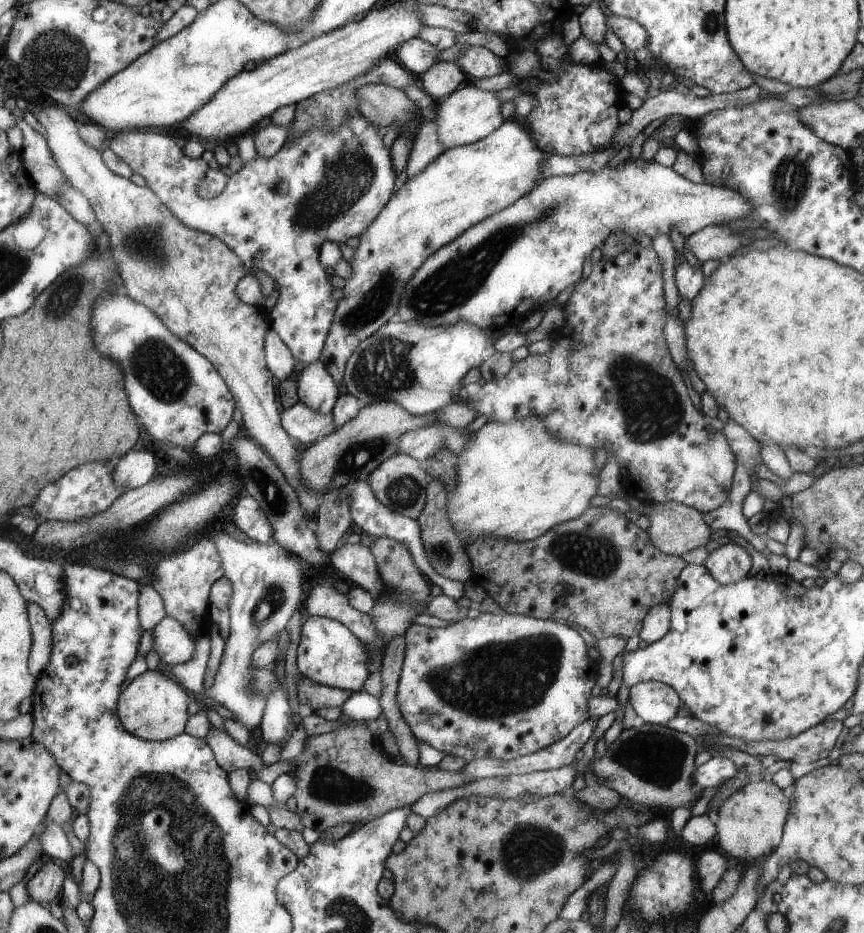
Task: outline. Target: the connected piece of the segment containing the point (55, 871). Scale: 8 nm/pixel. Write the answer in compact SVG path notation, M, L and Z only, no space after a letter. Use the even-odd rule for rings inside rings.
M54 863L46 864L28 884L31 899L51 908L61 902L67 880L64 868Z

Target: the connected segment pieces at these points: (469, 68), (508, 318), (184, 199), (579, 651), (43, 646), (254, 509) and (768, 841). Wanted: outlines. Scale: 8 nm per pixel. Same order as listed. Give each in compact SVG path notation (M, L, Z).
M467 46L455 63L462 71L477 79L492 77L508 70L506 58L499 58L483 46Z
M629 155L628 159L622 166L618 168L609 168L608 166L602 168L602 172L580 172L574 175L568 176L552 176L542 180L533 192L522 196L522 199L516 200L510 207L504 208L501 212L491 215L489 218L474 224L472 228L464 232L462 236L458 236L456 240L452 240L450 244L446 244L445 247L440 248L438 252L434 252L432 256L416 272L414 276L406 282L408 286L404 288L402 292L401 307L398 308L397 315L393 317L393 321L411 322L416 320L418 324L423 326L450 326L450 324L456 324L458 320L466 320L470 324L476 324L480 328L488 329L491 331L507 331L517 328L523 319L529 315L534 314L538 310L543 310L550 302L555 300L558 295L570 286L575 286L582 278L584 270L584 261L588 254L596 247L602 247L606 238L612 234L612 232L626 232L630 236L635 237L638 234L646 234L652 238L656 234L667 234L668 236L677 237L679 239L688 238L694 235L696 232L701 231L702 228L708 226L718 226L726 222L736 221L744 218L755 217L754 204L742 196L740 192L731 190L730 188L712 185L710 183L694 184L690 180L686 180L684 176L680 176L678 172L675 172L672 167L662 166L658 164L656 160L644 160L642 156L632 160L632 156Z
M360 112L352 114L352 118L348 118L348 120L346 120L344 124L340 124L338 128L332 128L330 124L328 124L328 126L322 126L322 128L320 128L320 126L312 126L312 130L308 130L306 134L302 134L298 140L288 138L284 146L282 146L274 156L262 158L260 154L257 154L252 160L242 164L242 168L230 176L228 184L226 188L222 190L222 193L211 200L201 198L196 190L199 180L209 169L209 164L202 157L193 160L186 156L183 152L183 148L180 148L170 136L158 134L154 129L116 132L111 134L107 147L114 150L119 156L122 156L123 160L130 166L130 169L134 173L146 179L150 190L157 194L162 204L165 204L166 208L170 209L170 212L173 212L174 216L178 217L178 220L184 222L188 228L198 230L198 232L204 232L204 234L210 234L210 236L222 240L222 242L238 256L238 260L242 262L242 266L244 266L244 270L246 270L246 275L256 276L258 272L264 272L273 279L274 288L278 290L280 296L278 296L278 303L270 311L270 326L272 326L273 330L282 338L282 342L290 348L290 352L292 352L292 356L294 356L296 361L311 364L316 362L317 359L320 359L322 355L322 348L325 348L325 341L329 337L330 324L333 324L334 312L337 311L336 300L332 298L332 292L334 292L332 288L334 288L334 286L330 284L330 278L328 278L328 274L326 274L326 268L320 264L320 248L322 248L324 242L345 243L348 238L360 236L362 232L366 231L366 228L368 228L370 224L374 223L374 218L380 214L393 197L392 191L399 173L398 170L394 168L394 164L392 164L392 152L390 152L392 146L386 147L383 143L383 133L384 131L380 129L380 126L376 126L372 120L368 120L368 118Z
M501 610L495 614L480 613L478 618L467 617L454 622L454 624L448 624L444 628L432 628L412 623L403 636L406 647L405 661L397 686L396 703L398 709L413 736L420 742L425 742L432 748L442 751L444 755L463 758L466 764L474 759L482 758L494 758L494 760L504 762L518 759L523 755L549 747L550 744L557 743L558 740L565 739L575 727L578 727L578 724L590 717L588 704L598 674L588 674L594 668L594 664L592 664L592 660L588 656L588 646L586 646L584 638L568 624L551 619L536 619Z
M37 603L29 604L30 620L33 628L34 645L31 654L31 672L40 677L52 660L54 648L54 628L46 610Z
M247 493L237 498L230 506L234 512L236 527L246 536L258 543L268 543L272 538L272 524L268 516L262 511L259 503Z
M756 780L738 789L728 796L718 808L714 822L717 829L717 845L732 858L740 860L758 860L760 856L772 854L772 850L781 844L784 834L784 822L788 818L788 798L773 781Z

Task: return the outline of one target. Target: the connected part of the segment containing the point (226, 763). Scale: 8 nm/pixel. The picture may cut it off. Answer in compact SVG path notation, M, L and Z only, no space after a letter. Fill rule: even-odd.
M211 726L210 732L206 734L204 740L213 749L218 764L227 773L244 768L258 771L265 766L261 756L257 756L252 750L242 746L225 729L217 729Z

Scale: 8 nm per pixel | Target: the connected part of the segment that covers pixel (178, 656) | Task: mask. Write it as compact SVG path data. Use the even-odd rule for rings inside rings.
M164 616L151 631L153 641L148 644L158 654L163 668L188 662L196 653L194 637L172 616Z

